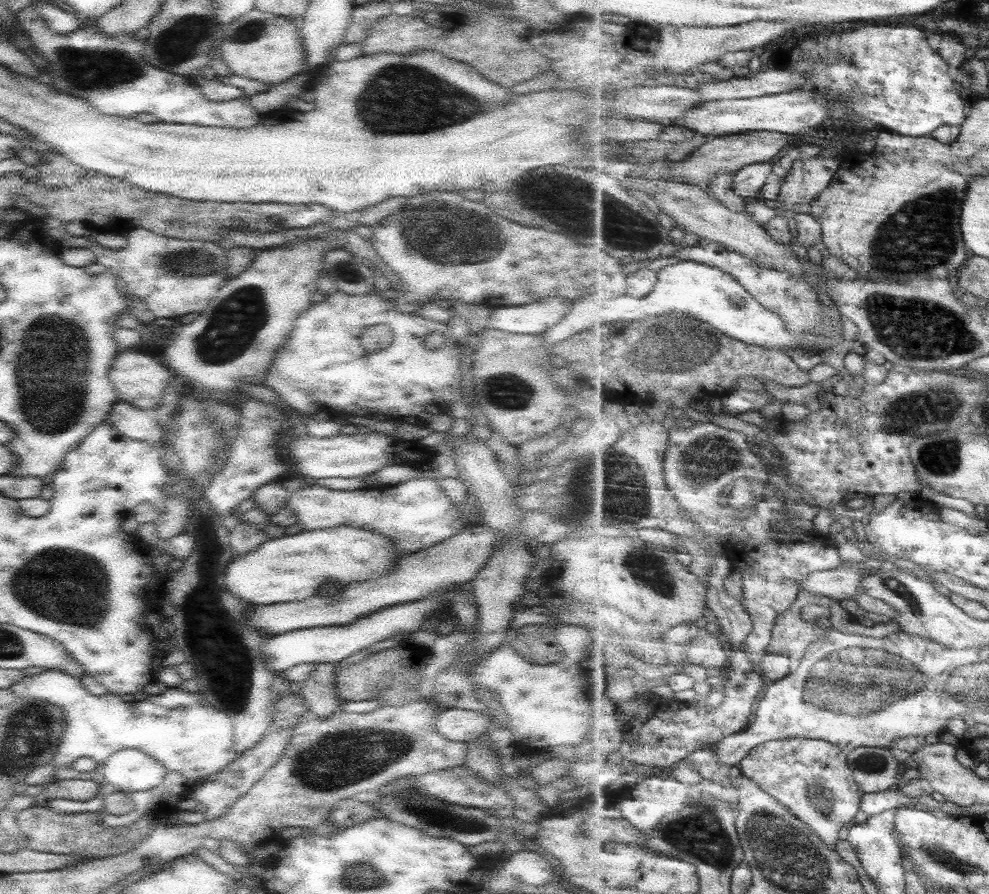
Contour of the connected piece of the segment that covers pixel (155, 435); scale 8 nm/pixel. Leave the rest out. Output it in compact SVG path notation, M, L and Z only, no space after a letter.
M118 401L109 417L112 425L132 440L144 440L154 444L161 439L158 412L142 410L128 402Z

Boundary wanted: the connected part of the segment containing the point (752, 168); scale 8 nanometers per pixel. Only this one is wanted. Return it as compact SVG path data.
M770 162L753 164L738 171L735 176L735 191L747 200L758 199L774 170L774 165L775 163Z

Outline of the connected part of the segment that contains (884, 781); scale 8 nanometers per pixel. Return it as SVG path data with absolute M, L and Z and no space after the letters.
M861 746L849 753L849 763L855 771L856 782L864 792L890 790L900 784L904 764L887 748Z

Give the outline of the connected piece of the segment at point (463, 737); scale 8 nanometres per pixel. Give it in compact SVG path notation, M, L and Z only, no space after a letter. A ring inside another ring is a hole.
M451 708L437 716L437 729L454 742L470 742L487 732L489 721L480 711Z

